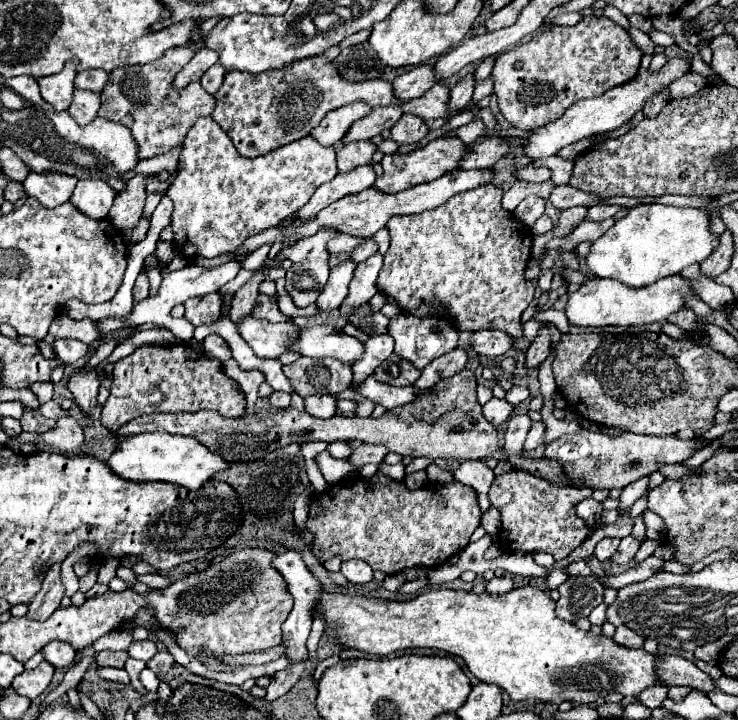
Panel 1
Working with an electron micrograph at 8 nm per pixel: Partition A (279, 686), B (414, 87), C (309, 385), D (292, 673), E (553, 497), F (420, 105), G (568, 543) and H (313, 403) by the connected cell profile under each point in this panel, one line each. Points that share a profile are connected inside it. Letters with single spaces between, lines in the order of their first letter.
A D
B
C
E G
F
H

